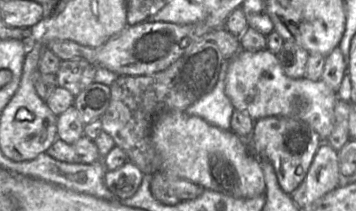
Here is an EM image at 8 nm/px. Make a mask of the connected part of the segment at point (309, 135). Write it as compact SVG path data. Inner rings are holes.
M269 116L257 120L247 146L258 159L269 161L282 191L290 195L304 180L317 149L322 144L318 133L307 123L283 116Z

